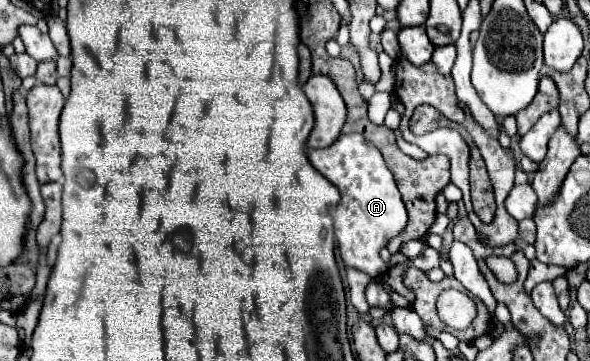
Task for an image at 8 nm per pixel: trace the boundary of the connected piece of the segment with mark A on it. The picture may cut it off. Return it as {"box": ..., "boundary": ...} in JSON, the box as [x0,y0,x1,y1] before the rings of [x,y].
{"box":[308,134,408,276],"boundary":[[[340,134],[340,138],[328,148],[310,148],[308,160],[340,190],[340,202],[332,218],[334,236],[344,264],[370,276],[386,274],[388,266],[378,252],[388,244],[390,238],[402,232],[408,216],[394,176],[384,164],[380,150],[360,134]]]}

